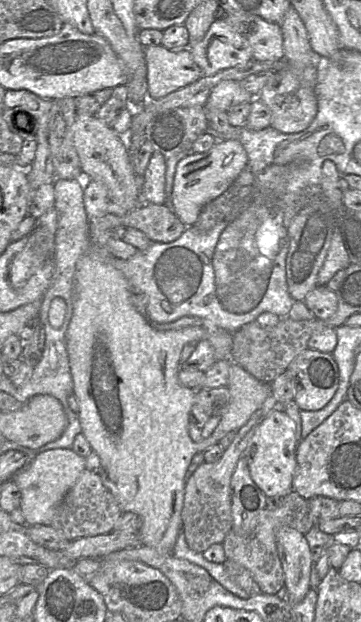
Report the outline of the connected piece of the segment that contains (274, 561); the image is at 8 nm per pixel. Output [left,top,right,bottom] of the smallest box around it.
[222,491,314,595]

